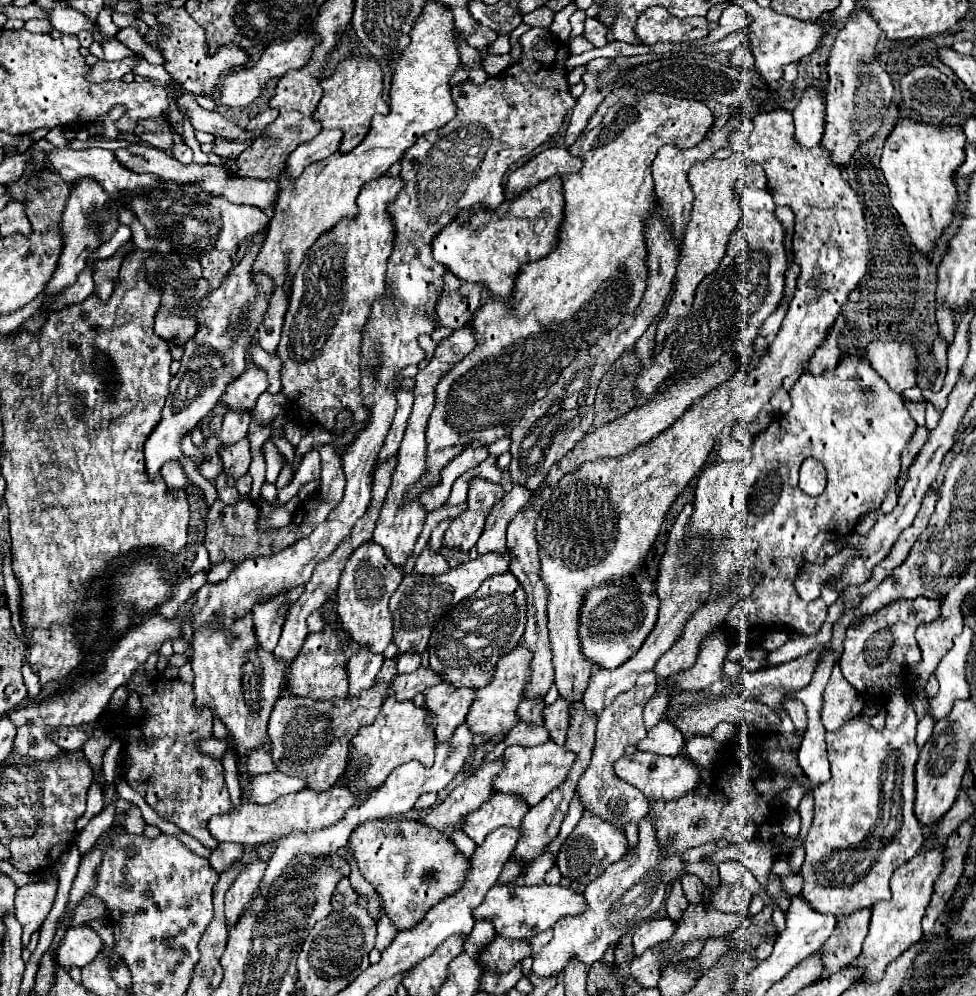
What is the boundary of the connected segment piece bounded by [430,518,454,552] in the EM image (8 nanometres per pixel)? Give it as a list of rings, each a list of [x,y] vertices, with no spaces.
[[[446,518],[444,522],[440,522],[438,526],[436,526],[436,530],[432,532],[432,536],[430,536],[430,548],[436,548],[436,552],[440,550],[440,546],[442,546],[442,536],[444,536],[444,532],[446,532],[446,528],[450,528],[450,522],[452,522],[454,518]]]

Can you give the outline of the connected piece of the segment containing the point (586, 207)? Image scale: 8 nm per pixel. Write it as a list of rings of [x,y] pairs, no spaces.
[[[614,88],[604,100],[602,104],[596,108],[596,112],[592,114],[592,118],[588,120],[586,128],[582,130],[582,134],[578,136],[578,140],[570,146],[572,156],[582,156],[584,158],[584,168],[576,174],[570,176],[562,176],[562,194],[564,194],[564,218],[558,230],[558,246],[544,258],[528,262],[520,268],[520,272],[516,274],[514,286],[512,286],[512,296],[508,300],[508,304],[498,298],[498,296],[488,296],[488,300],[474,312],[470,324],[474,330],[474,338],[476,338],[476,346],[474,350],[460,362],[456,364],[456,370],[448,372],[448,376],[444,376],[444,380],[440,380],[434,388],[436,394],[436,408],[430,414],[428,420],[428,428],[426,428],[426,470],[420,476],[420,480],[410,486],[406,490],[406,500],[414,500],[418,496],[422,496],[426,490],[430,490],[432,486],[436,486],[440,482],[440,472],[442,468],[446,468],[450,464],[450,460],[454,456],[458,456],[466,446],[490,446],[492,442],[508,436],[512,432],[512,428],[520,422],[520,418],[524,416],[526,408],[530,408],[536,400],[542,400],[548,392],[548,388],[556,382],[556,378],[560,376],[560,372],[574,360],[576,352],[582,348],[588,348],[588,344],[596,344],[596,340],[608,332],[608,328],[616,328],[616,324],[620,324],[624,314],[632,314],[636,310],[636,306],[640,304],[640,298],[644,296],[644,232],[640,232],[640,216],[644,216],[644,212],[648,212],[648,208],[652,208],[652,200],[654,200],[654,184],[652,184],[652,160],[658,152],[660,146],[664,144],[676,144],[678,148],[692,148],[696,146],[706,132],[710,130],[710,126],[714,124],[714,116],[712,112],[696,100],[678,100],[674,96],[666,96],[666,94],[658,94],[658,92],[642,92],[640,88]]]

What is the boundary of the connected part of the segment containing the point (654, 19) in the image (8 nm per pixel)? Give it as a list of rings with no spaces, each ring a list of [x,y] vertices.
[[[648,8],[648,12],[644,12],[636,22],[636,34],[642,40],[642,44],[688,42],[704,38],[708,34],[708,20],[680,20],[672,16],[666,8]]]

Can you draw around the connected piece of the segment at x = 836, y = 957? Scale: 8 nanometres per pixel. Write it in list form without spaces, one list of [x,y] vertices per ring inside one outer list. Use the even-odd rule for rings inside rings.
[[[872,906],[864,908],[860,912],[854,912],[850,916],[838,918],[836,930],[832,932],[830,940],[816,952],[824,966],[820,980],[828,978],[834,972],[838,972],[840,968],[848,966],[860,954],[862,942],[868,934],[870,914],[872,914]]]

